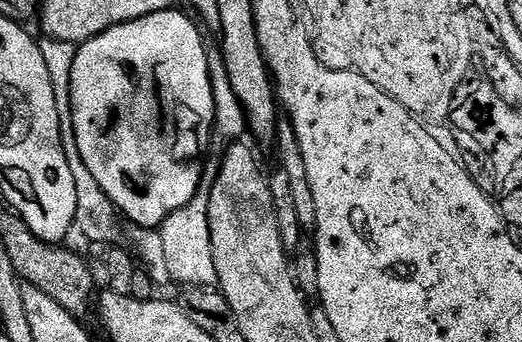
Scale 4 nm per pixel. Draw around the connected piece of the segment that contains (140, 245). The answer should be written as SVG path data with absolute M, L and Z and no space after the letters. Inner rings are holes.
M217 47L210 48L207 53L207 60L209 61L210 81L213 85L214 125L211 127L210 141L205 148L206 155L203 159L202 177L199 182L197 193L193 197L193 201L189 201L189 205L177 209L177 213L170 215L170 217L163 222L163 226L158 228L158 230L154 228L138 228L134 232L133 243L136 247L134 247L134 250L140 262L150 273L150 279L154 283L152 299L155 301L174 303L178 300L179 287L171 281L171 275L179 282L179 285L186 285L189 287L215 287L219 282L219 278L217 277L217 265L213 265L213 241L209 237L209 209L207 208L207 202L209 201L213 184L217 181L217 174L220 172L221 161L224 160L225 153L231 147L231 144L238 142L241 138L246 136L247 119L243 111L243 106L237 101L236 94L233 93L233 87L229 83L228 70L225 69L221 49Z

